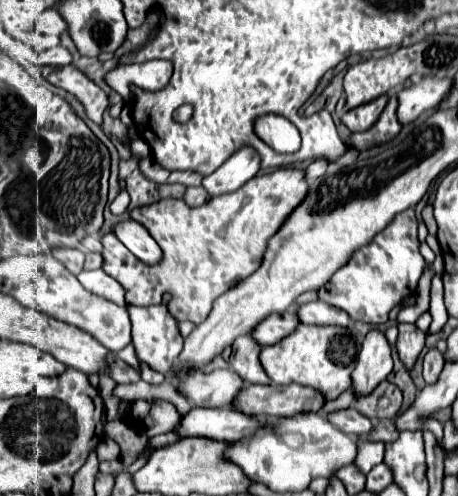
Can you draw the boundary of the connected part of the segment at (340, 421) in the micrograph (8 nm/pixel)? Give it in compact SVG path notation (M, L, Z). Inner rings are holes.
M347 408L347 410L337 410L333 414L329 414L329 422L333 426L337 426L341 432L357 438L363 434L369 434L373 430L373 422L363 416L361 412L357 412L355 408Z

